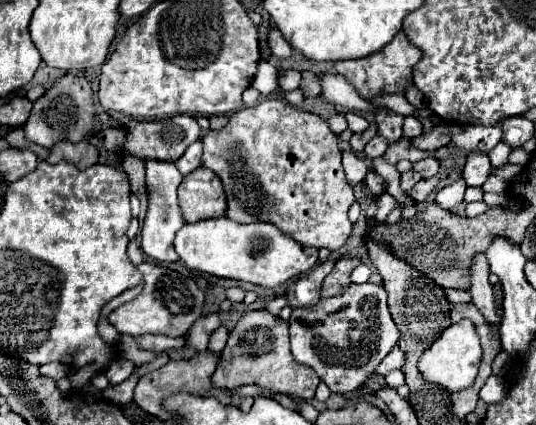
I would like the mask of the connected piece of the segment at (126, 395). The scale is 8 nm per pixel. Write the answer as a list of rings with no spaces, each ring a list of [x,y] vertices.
[[[132,374],[132,376],[130,376],[128,380],[124,380],[122,384],[118,384],[118,386],[110,386],[108,390],[104,390],[102,396],[104,396],[106,400],[114,402],[114,404],[124,406],[124,404],[128,404],[128,402],[132,400],[132,392],[134,392],[136,382],[138,382],[138,378]]]

